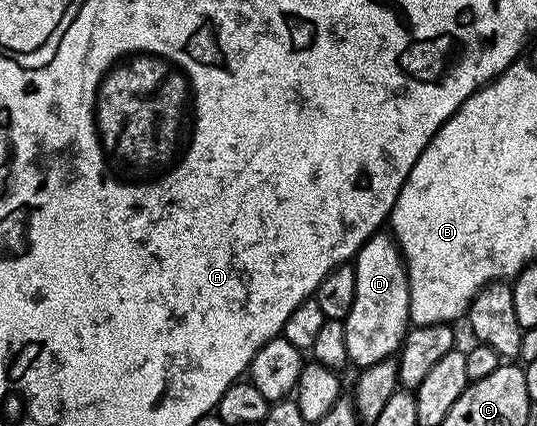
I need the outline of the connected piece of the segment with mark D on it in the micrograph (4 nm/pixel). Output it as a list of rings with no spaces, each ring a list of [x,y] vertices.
[[[379,230],[370,236],[352,263],[356,270],[356,302],[352,302],[352,310],[344,323],[348,361],[351,365],[355,364],[355,369],[361,370],[381,360],[391,359],[401,348],[402,340],[411,327],[410,291],[402,251],[393,235],[385,231]]]

